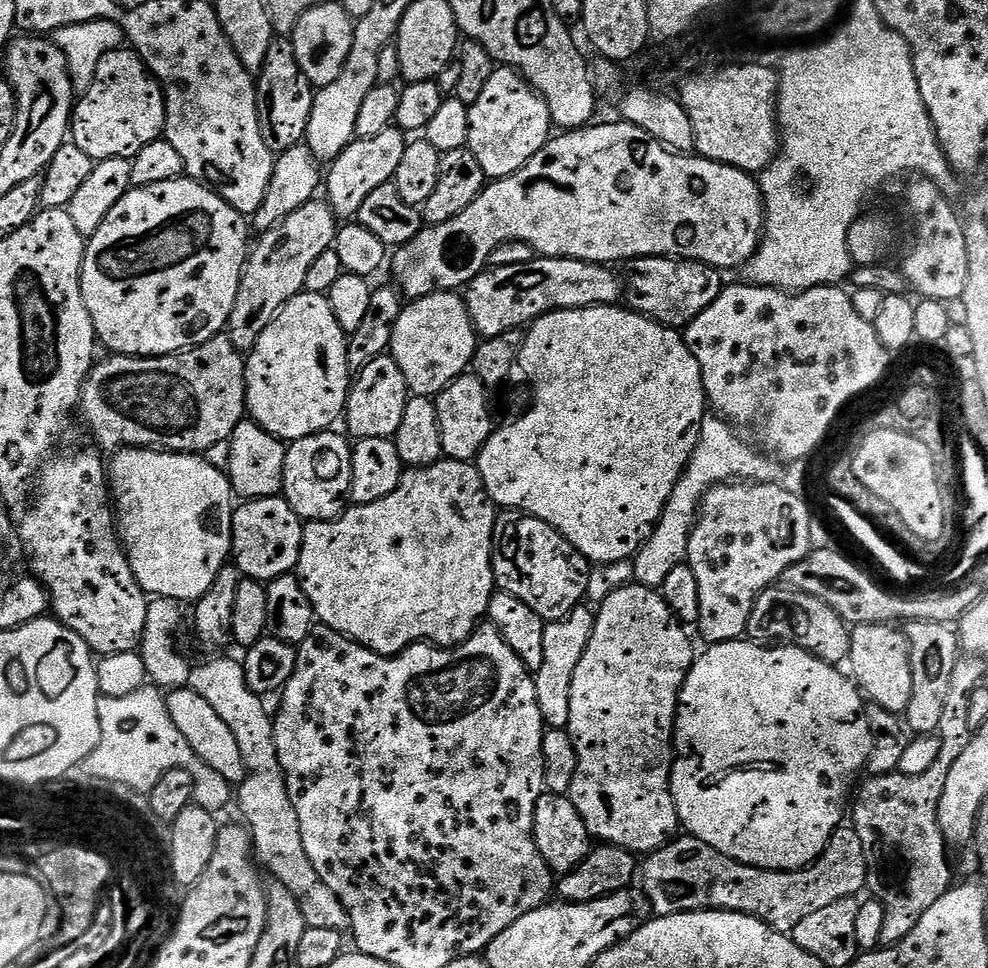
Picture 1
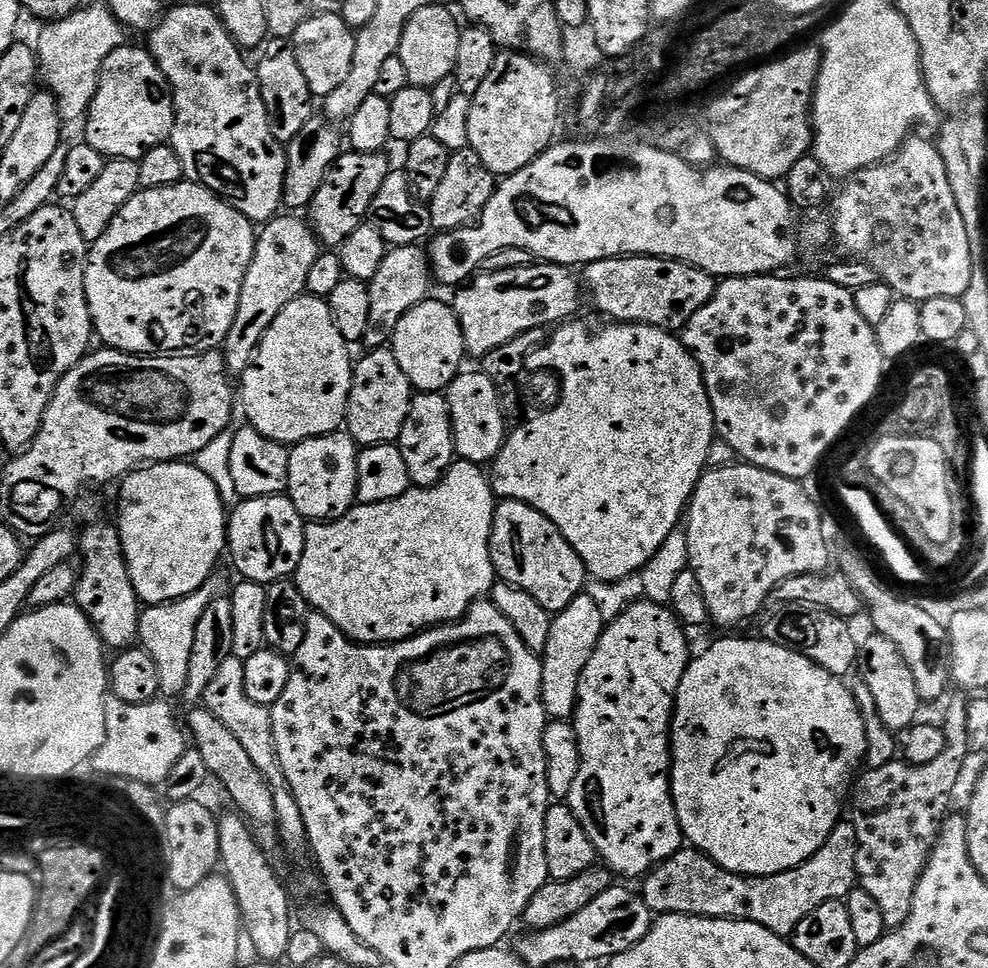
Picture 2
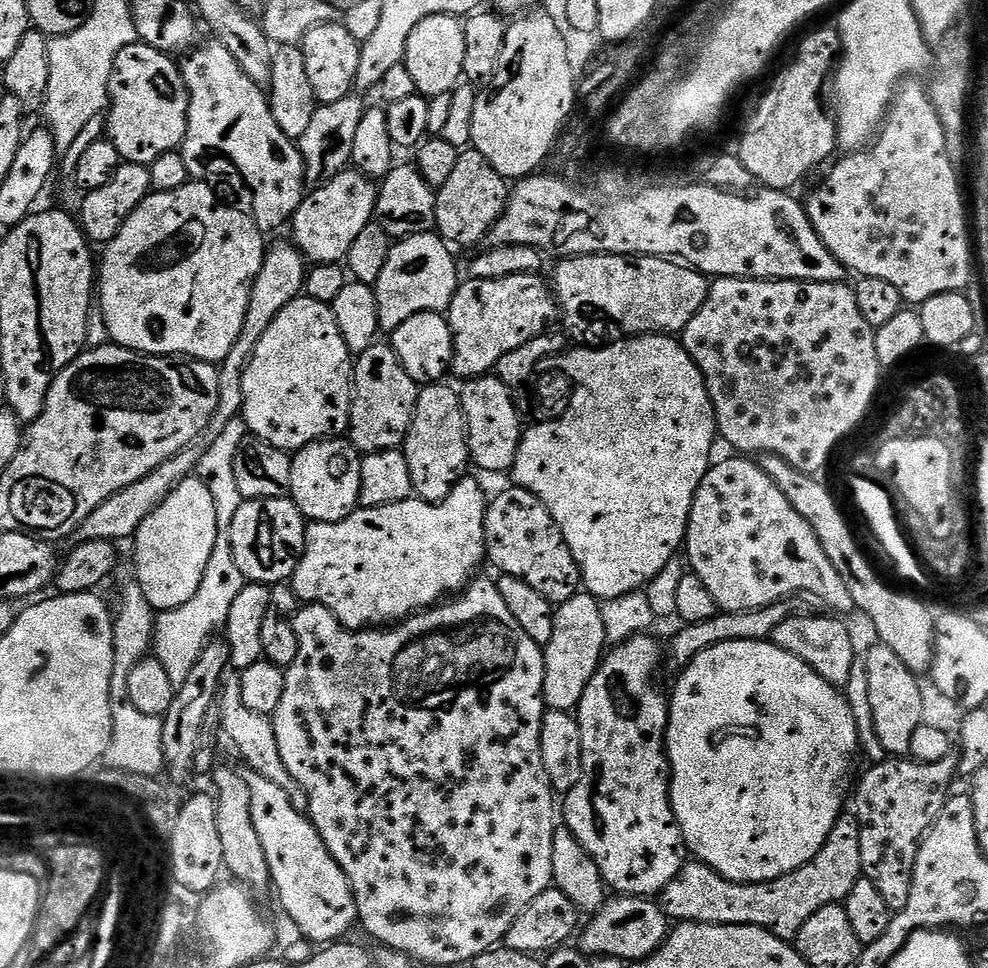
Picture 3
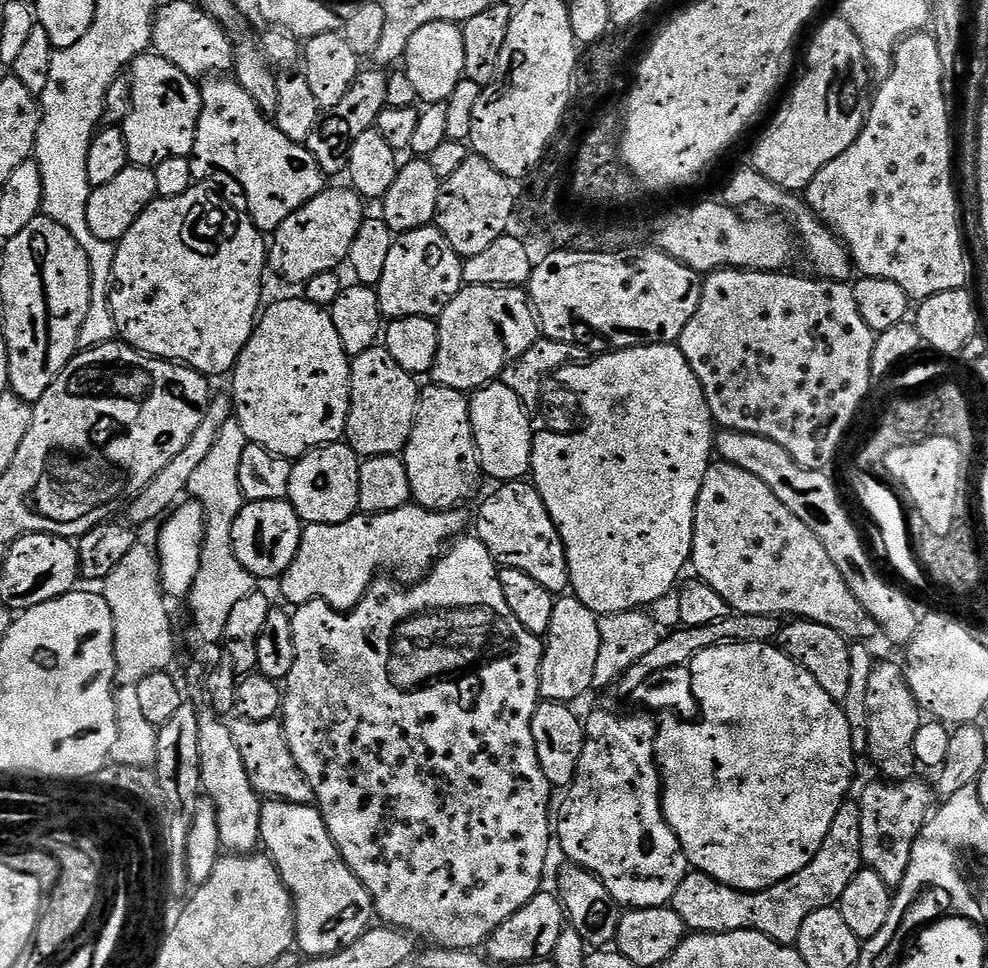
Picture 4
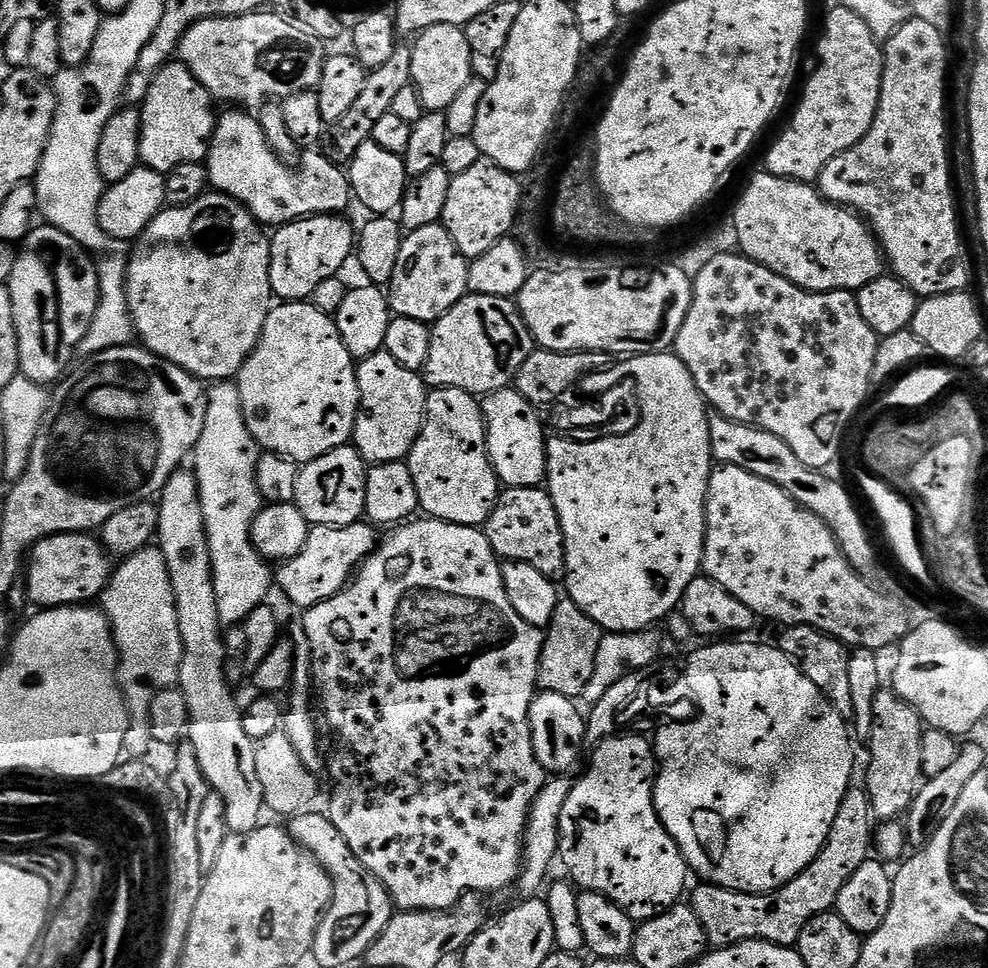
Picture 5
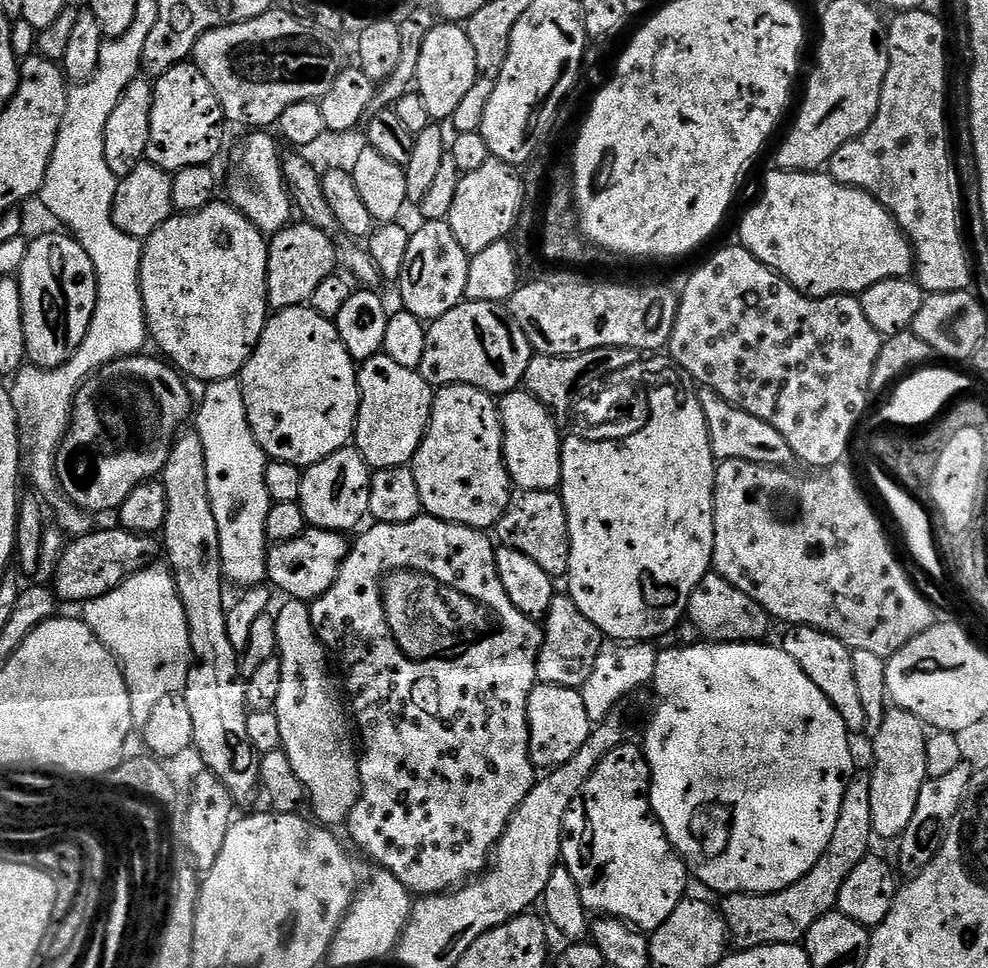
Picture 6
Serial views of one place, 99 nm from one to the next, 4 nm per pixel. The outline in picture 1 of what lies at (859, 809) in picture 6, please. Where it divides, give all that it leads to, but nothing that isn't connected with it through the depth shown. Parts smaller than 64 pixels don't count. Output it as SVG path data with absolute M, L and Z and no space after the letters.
M841 826L832 833L826 850L813 864L805 868L795 868L793 872L775 872L765 868L755 868L749 864L740 864L726 854L706 846L697 836L677 835L670 843L657 852L647 853L638 868L638 884L644 887L643 899L656 916L669 916L679 912L741 912L747 916L766 922L774 930L791 934L794 926L818 910L823 910L838 898L859 897L869 883L866 866L866 850L862 850L862 838L858 838L855 827Z

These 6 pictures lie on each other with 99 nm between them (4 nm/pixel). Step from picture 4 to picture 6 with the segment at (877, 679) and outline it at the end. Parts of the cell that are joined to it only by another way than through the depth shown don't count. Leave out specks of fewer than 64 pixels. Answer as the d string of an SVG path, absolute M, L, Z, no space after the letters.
M892 706L887 709L882 718L882 726L872 744L872 768L870 767L870 822L873 837L895 841L910 826L910 818L914 815L914 806L918 806L918 794L922 790L925 780L929 779L926 770L926 742L929 733L926 726L914 714Z

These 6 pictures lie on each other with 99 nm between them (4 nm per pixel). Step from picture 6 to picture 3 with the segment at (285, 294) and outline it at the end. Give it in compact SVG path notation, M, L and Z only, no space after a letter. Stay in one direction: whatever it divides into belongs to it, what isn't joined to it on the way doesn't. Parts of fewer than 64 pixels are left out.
M345 170L335 173L305 195L304 199L300 201L298 210L292 215L290 229L292 228L293 236L291 239L309 265L339 264L347 257L350 246L354 246L354 238L358 238L358 234L362 234L362 230L366 230L366 226L373 223L376 214L377 191L377 185L364 173Z

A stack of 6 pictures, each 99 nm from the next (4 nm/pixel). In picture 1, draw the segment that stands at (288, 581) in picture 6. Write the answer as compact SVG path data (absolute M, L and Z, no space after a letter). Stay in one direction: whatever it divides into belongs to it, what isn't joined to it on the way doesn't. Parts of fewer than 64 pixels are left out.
M441 458L437 464L431 464L429 468L405 471L400 485L378 502L349 507L334 520L314 520L305 523L301 556L294 574L300 580L302 590L306 590L306 598L310 598L310 606L316 611L316 620L323 627L332 628L338 634L353 640L355 644L361 644L380 656L396 656L399 652L405 652L411 644L425 642L438 648L454 648L457 644L469 640L488 614L490 598L496 588L496 579L492 573L492 539L497 515L497 505L493 504L488 496L475 463Z

